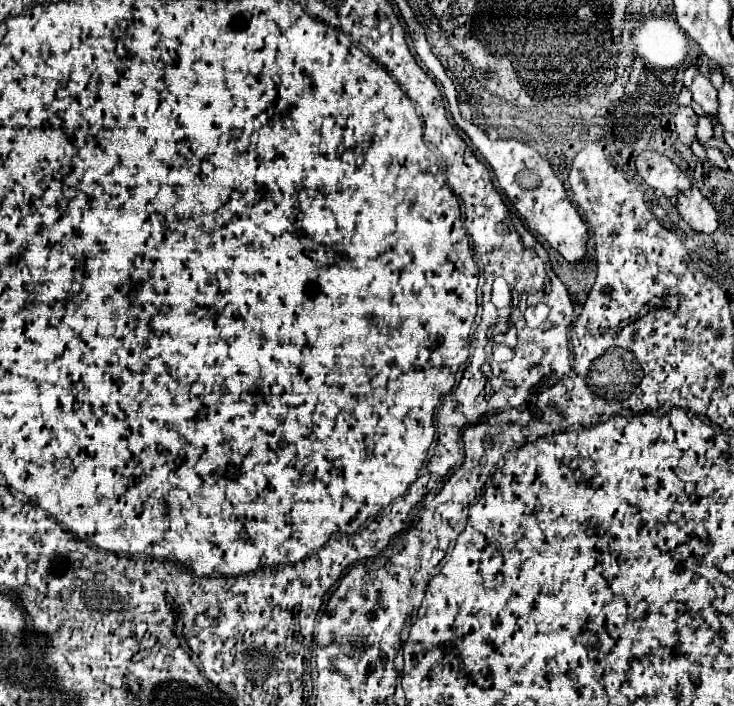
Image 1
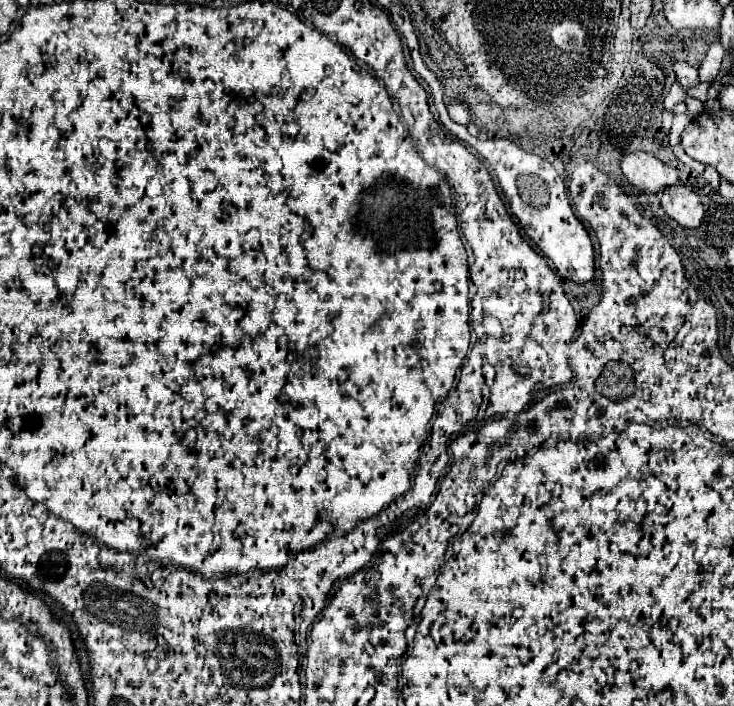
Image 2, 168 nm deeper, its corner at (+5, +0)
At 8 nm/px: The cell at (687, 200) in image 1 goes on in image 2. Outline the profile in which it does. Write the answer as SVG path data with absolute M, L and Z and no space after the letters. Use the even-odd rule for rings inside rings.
M673 185L661 193L663 211L681 227L699 227L703 221L703 205L699 195L685 185Z

